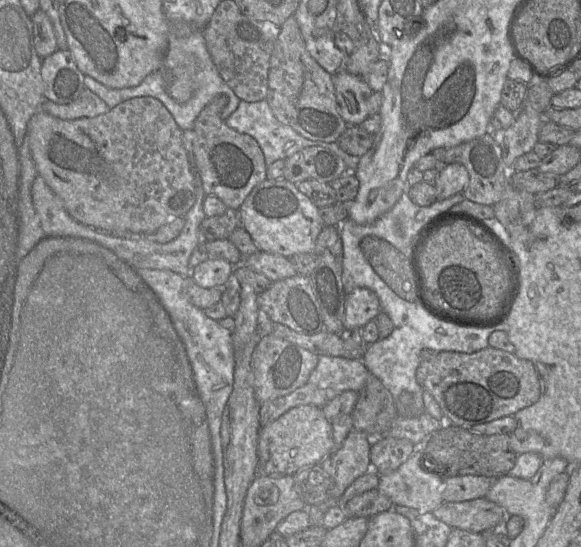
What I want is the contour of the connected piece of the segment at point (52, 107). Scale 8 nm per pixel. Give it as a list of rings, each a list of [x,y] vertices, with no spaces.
[[[85,87],[74,101],[58,104],[44,99],[39,110],[60,119],[72,120],[105,114],[110,110],[110,107],[98,95]]]

